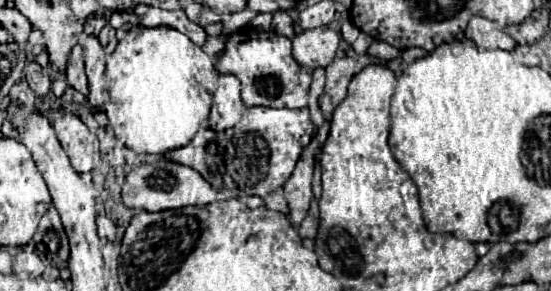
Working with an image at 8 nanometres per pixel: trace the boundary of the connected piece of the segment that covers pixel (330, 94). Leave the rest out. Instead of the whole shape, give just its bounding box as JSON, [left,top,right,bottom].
[319,57,355,115]

